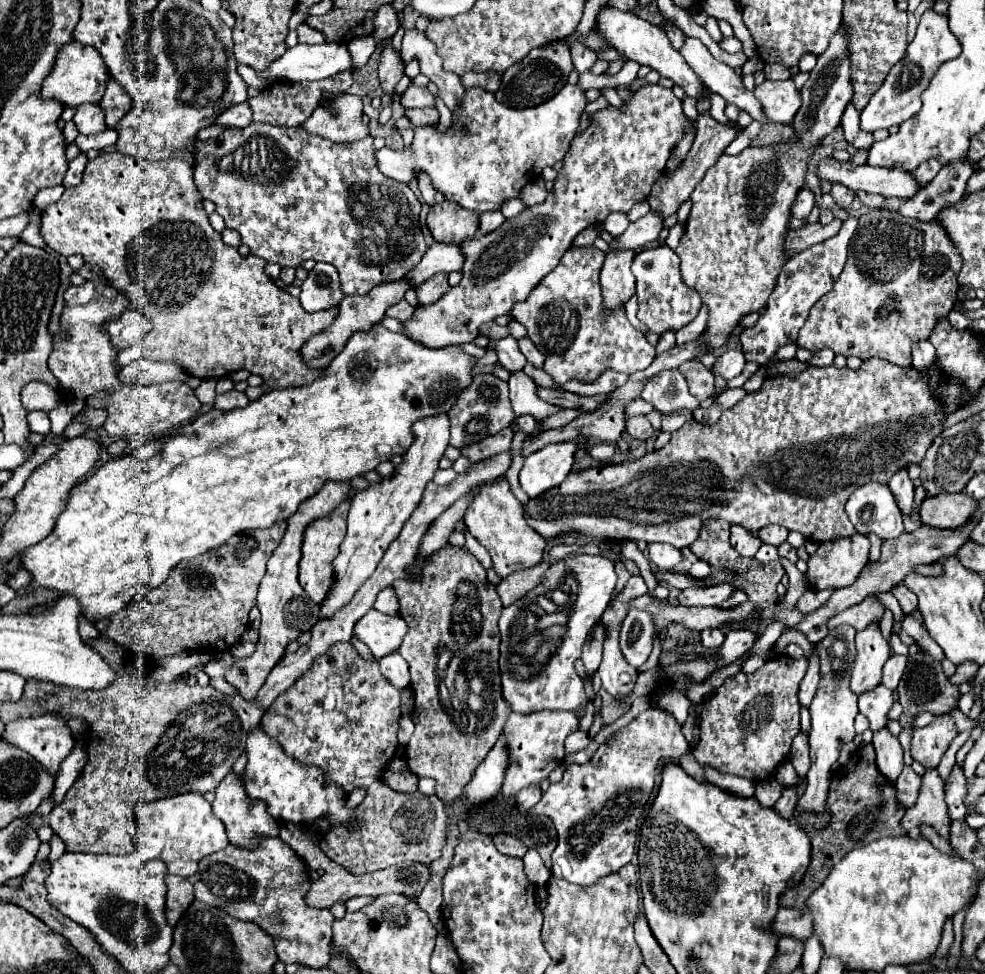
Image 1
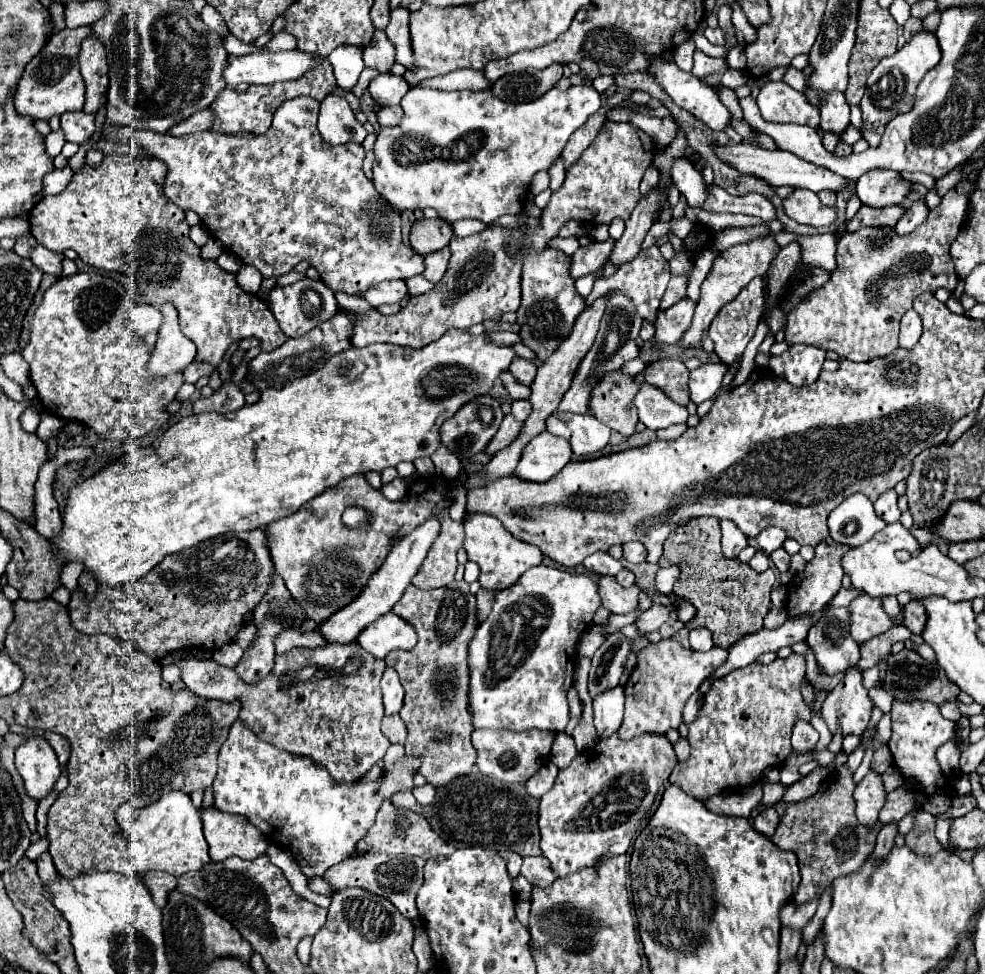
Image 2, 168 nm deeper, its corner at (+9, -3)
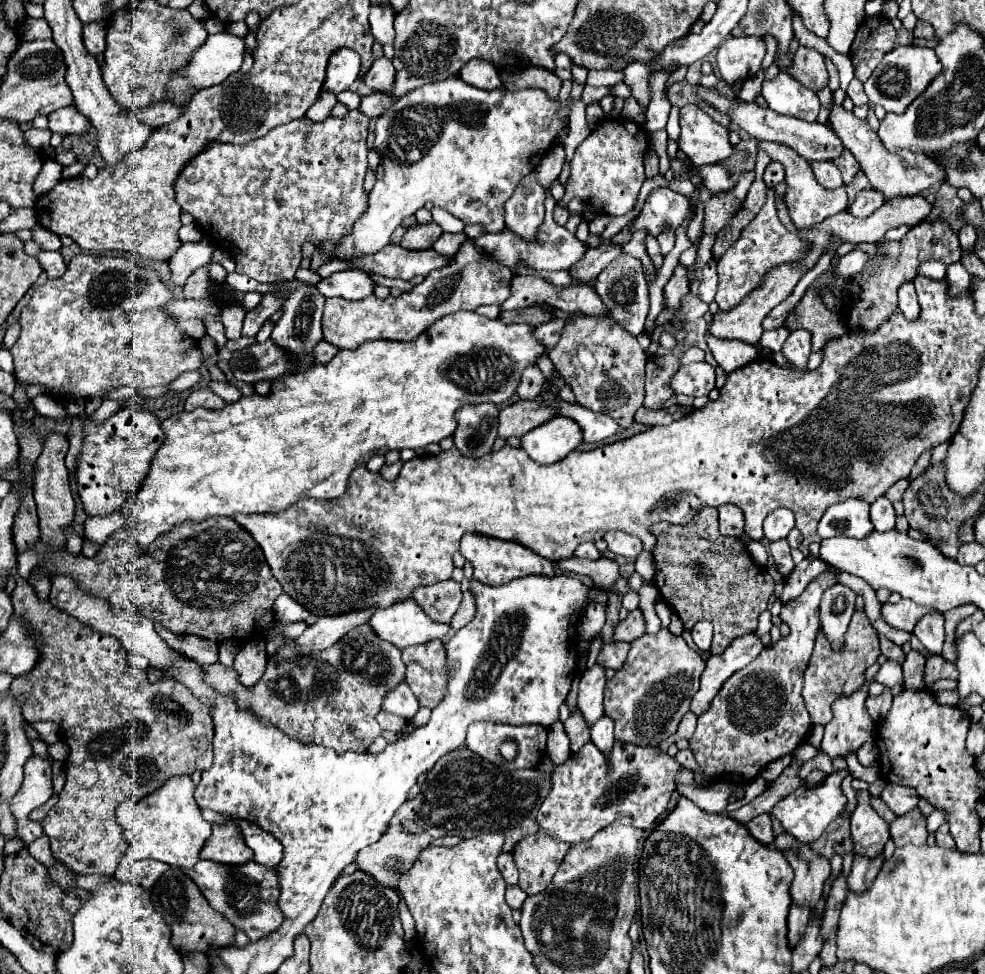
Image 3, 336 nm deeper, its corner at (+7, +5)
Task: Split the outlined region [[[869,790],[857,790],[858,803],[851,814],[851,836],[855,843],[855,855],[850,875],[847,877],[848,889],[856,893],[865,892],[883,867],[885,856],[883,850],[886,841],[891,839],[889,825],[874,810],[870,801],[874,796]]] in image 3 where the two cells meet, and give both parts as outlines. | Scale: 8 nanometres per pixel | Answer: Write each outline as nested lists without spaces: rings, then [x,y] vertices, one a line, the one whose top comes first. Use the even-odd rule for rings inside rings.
[[[857,790],[858,803],[851,814],[851,836],[855,855],[874,858],[883,853],[886,841],[891,839],[889,825],[874,810],[870,801],[874,796],[869,790]]]
[[[879,853],[874,858],[866,855],[854,855],[853,866],[850,875],[847,877],[848,889],[856,893],[865,892],[876,875],[883,867],[885,861],[884,853]]]

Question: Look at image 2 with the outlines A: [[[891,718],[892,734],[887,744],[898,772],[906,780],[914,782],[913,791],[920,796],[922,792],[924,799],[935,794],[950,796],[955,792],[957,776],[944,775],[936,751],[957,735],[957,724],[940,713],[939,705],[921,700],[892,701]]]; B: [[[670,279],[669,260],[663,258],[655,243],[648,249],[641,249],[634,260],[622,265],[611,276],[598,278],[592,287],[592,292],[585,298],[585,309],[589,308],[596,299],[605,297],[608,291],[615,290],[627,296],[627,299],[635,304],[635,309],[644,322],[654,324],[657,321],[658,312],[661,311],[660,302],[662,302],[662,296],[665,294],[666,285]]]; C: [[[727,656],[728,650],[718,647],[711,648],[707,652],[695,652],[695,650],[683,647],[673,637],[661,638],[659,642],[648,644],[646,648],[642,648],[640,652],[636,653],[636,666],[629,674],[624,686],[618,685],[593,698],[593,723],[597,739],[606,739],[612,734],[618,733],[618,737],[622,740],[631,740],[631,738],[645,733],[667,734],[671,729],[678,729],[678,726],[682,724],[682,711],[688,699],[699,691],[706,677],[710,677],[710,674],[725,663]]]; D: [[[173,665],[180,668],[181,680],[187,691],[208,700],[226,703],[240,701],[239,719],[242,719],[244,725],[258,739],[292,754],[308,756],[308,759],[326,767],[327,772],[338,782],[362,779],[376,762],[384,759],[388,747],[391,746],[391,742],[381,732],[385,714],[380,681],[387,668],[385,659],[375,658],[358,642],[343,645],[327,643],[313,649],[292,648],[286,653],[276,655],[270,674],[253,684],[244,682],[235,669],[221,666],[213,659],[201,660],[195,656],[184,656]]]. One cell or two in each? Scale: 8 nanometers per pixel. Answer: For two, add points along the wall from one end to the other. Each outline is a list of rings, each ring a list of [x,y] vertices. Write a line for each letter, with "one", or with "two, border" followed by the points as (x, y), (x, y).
A: one
B: one
C: two, border (623, 686), (623, 715), (621, 723), (616, 730), (617, 732)
D: one

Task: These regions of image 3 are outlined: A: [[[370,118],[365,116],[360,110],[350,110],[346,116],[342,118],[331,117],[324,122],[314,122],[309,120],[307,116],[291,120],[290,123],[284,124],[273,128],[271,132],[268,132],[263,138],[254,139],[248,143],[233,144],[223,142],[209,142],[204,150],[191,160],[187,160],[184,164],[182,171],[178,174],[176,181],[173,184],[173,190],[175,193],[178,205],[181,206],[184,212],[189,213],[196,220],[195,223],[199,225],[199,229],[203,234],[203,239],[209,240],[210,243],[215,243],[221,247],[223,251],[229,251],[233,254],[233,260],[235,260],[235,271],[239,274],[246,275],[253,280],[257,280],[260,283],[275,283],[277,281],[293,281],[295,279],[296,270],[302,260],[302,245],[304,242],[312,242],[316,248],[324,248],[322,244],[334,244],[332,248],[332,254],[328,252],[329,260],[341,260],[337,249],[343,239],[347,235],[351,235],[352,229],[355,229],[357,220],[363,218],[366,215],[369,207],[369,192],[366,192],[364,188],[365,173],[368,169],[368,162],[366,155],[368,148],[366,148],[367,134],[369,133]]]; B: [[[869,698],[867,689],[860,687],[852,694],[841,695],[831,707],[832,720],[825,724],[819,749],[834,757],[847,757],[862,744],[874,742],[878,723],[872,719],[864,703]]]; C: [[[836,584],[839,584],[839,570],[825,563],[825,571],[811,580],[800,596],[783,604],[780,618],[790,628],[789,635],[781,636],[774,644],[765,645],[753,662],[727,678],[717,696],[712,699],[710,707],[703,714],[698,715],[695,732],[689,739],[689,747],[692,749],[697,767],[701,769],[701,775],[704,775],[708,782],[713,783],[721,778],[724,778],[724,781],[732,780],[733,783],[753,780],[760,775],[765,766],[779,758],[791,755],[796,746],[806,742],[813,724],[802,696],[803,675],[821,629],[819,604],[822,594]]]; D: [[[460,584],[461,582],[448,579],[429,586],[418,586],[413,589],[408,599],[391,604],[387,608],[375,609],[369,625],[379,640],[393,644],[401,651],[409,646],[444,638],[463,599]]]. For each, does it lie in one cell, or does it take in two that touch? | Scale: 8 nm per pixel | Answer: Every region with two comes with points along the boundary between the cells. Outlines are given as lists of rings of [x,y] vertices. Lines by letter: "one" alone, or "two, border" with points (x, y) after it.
A: one
B: one
C: one
D: two, border (409, 596), (429, 618), (448, 625)

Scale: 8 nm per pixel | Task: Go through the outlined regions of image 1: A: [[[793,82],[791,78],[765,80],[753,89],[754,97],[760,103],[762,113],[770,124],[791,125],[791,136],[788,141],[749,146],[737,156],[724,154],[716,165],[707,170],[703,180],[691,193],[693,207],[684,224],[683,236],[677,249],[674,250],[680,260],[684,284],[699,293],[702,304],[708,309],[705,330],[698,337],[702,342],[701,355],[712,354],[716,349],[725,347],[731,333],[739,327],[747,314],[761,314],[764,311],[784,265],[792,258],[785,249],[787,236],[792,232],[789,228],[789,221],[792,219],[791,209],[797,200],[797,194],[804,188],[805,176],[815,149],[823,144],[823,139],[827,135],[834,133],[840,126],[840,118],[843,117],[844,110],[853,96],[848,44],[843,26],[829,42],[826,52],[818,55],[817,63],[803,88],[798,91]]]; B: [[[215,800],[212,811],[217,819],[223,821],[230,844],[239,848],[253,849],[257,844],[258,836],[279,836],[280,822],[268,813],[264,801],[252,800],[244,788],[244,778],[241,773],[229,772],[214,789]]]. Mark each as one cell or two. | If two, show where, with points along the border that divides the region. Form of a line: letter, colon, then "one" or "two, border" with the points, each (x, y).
A: two, border (800, 91), (801, 104), (792, 118), (791, 124)
B: one

